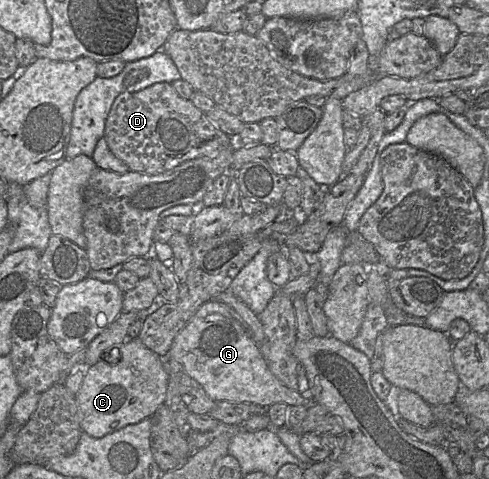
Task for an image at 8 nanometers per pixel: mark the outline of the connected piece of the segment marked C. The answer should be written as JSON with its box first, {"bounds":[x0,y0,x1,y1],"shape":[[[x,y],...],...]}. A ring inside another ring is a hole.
{"bounds":[76,337,169,438],"shape":[[[138,337],[113,347],[121,352],[120,360],[109,363],[101,358],[90,366],[76,394],[80,426],[95,438],[150,418],[166,400],[169,374],[163,357],[146,347]]]}

